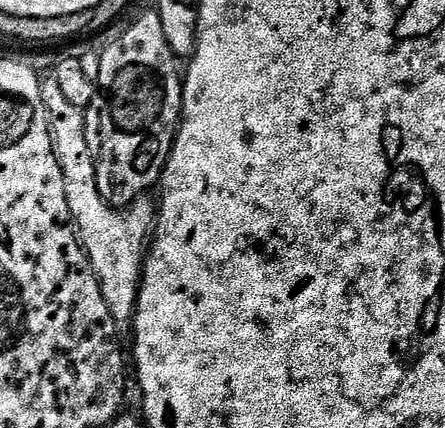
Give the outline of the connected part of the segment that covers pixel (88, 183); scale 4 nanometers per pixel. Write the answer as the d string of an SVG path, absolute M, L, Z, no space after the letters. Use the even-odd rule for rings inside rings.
M54 76L45 77L41 81L40 91L46 104L48 123L52 129L52 147L56 159L60 161L66 184L66 200L70 204L80 245L88 254L96 279L100 281L102 296L106 300L106 308L110 308L110 316L118 324L131 323L136 316L140 295L146 243L158 218L157 203L153 199L151 202L151 197L141 196L127 203L128 210L115 210L117 207L107 202L98 192L90 148L86 144L84 110L68 99L66 92L62 92L62 84L58 84Z

